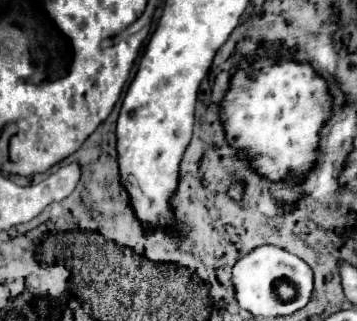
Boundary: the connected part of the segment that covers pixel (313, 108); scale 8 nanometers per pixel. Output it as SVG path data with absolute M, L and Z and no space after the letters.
M259 49L261 59L253 65L241 63L239 71L231 79L231 89L225 97L223 109L221 109L221 119L225 125L227 141L233 145L243 157L249 157L253 167L269 177L269 179L285 179L289 175L305 175L311 165L315 163L315 147L317 147L317 133L321 125L329 119L331 103L327 95L327 85L325 81L315 75L311 65L301 65L301 63L273 63L263 57L263 51Z

